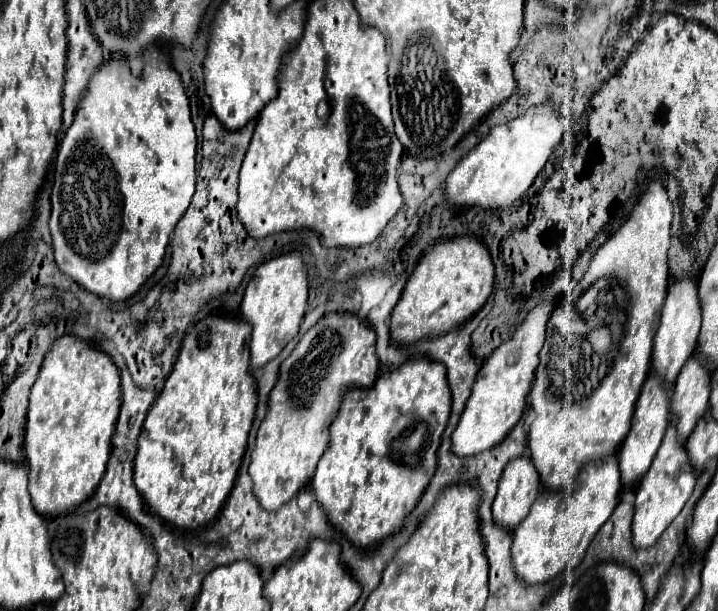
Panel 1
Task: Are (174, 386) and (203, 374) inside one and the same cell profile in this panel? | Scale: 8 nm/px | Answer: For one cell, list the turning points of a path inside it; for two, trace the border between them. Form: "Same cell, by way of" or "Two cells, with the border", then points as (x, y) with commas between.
Same cell, by way of (176, 378)

